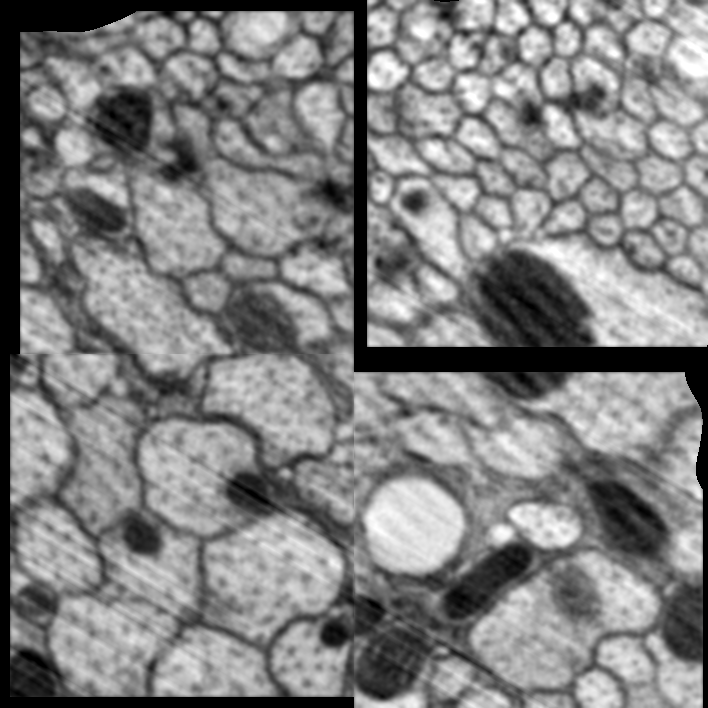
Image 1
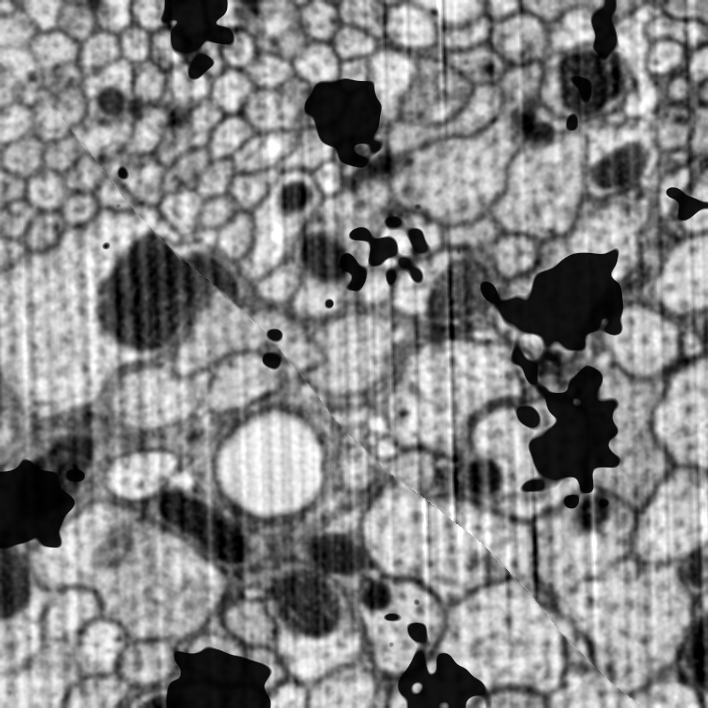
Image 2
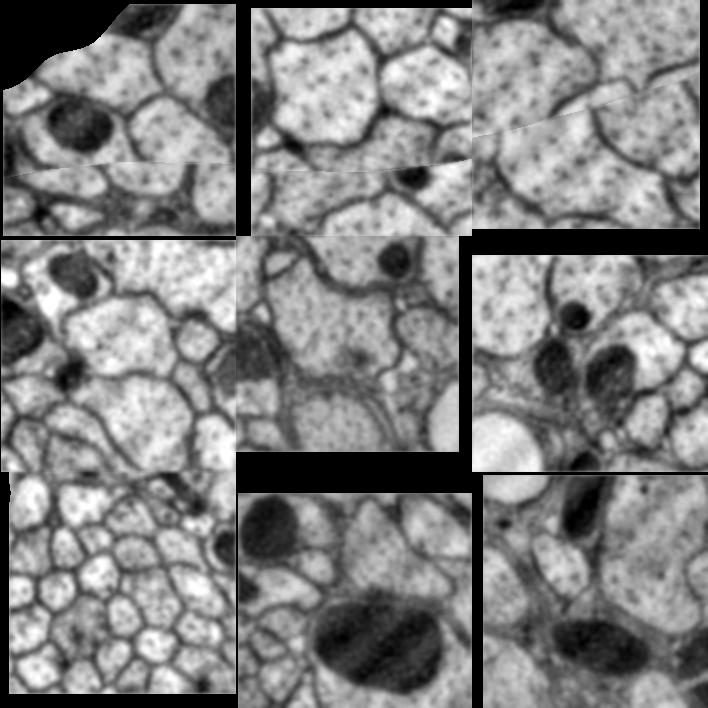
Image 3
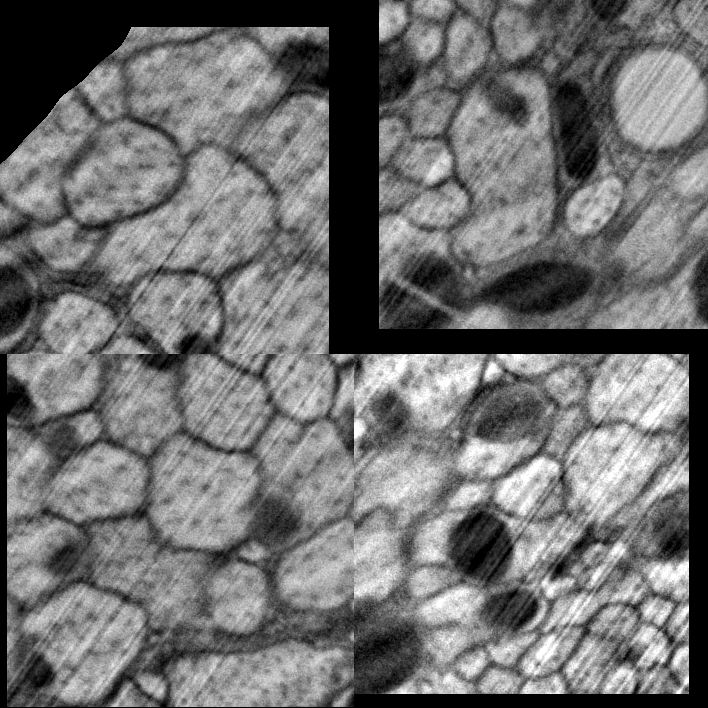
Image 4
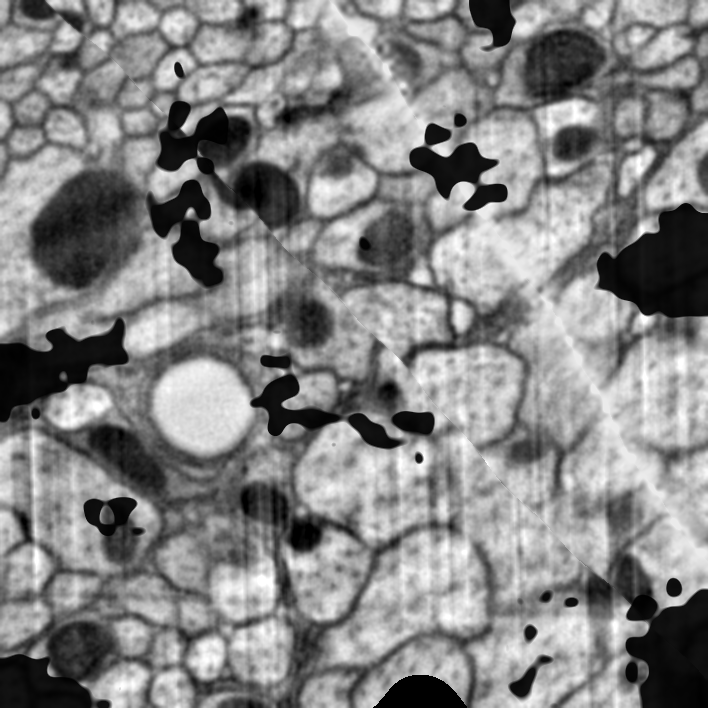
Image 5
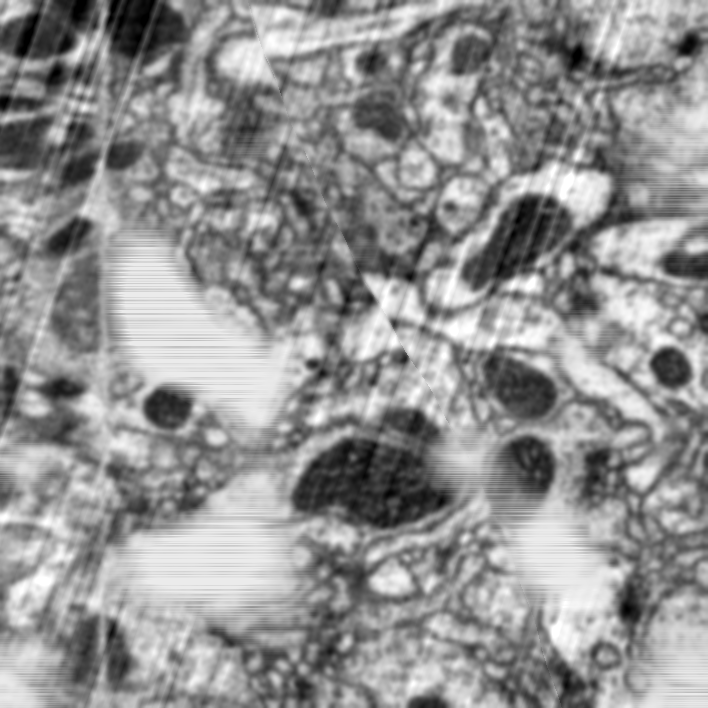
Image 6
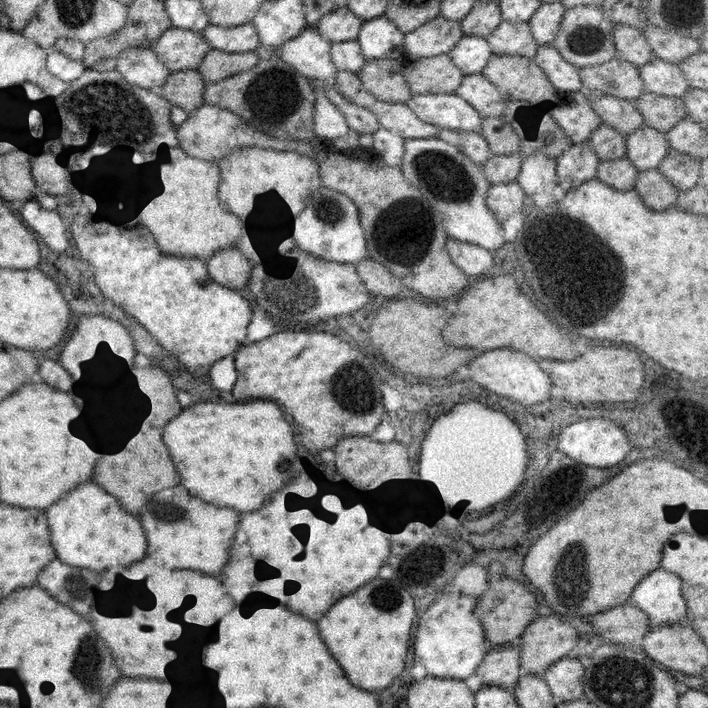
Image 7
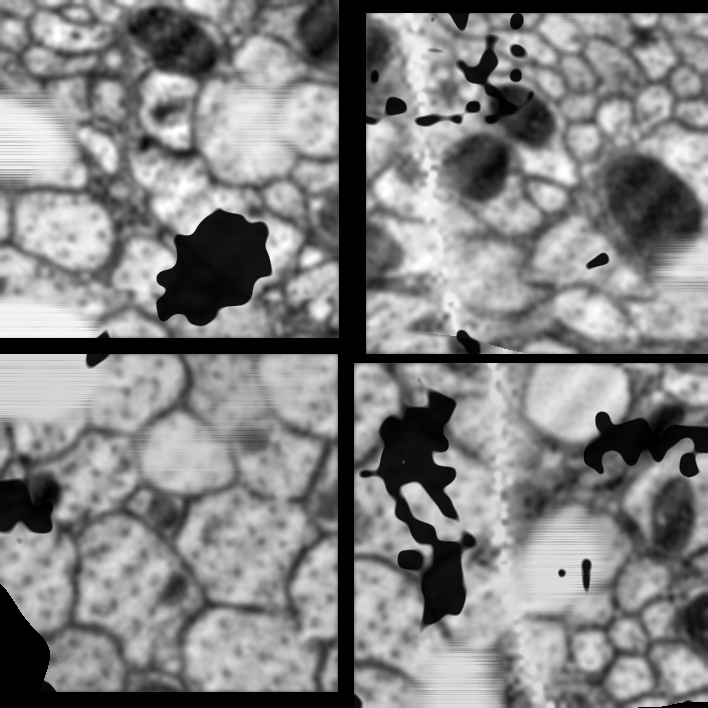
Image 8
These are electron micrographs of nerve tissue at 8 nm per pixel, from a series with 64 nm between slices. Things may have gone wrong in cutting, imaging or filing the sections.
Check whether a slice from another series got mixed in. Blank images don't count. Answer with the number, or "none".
6

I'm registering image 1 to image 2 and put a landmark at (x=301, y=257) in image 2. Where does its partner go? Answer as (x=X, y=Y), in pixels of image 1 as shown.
(x=415, y=263)

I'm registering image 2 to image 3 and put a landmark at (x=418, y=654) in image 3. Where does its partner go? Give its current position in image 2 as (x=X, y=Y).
(x=125, y=322)

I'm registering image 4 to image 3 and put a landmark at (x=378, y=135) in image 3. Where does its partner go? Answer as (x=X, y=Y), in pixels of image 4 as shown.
(x=141, y=536)

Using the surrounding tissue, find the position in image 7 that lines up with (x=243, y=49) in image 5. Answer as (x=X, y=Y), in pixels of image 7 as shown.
(x=408, y=83)

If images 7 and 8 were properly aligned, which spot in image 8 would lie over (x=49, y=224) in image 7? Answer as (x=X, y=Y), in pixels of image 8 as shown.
(x=102, y=148)

